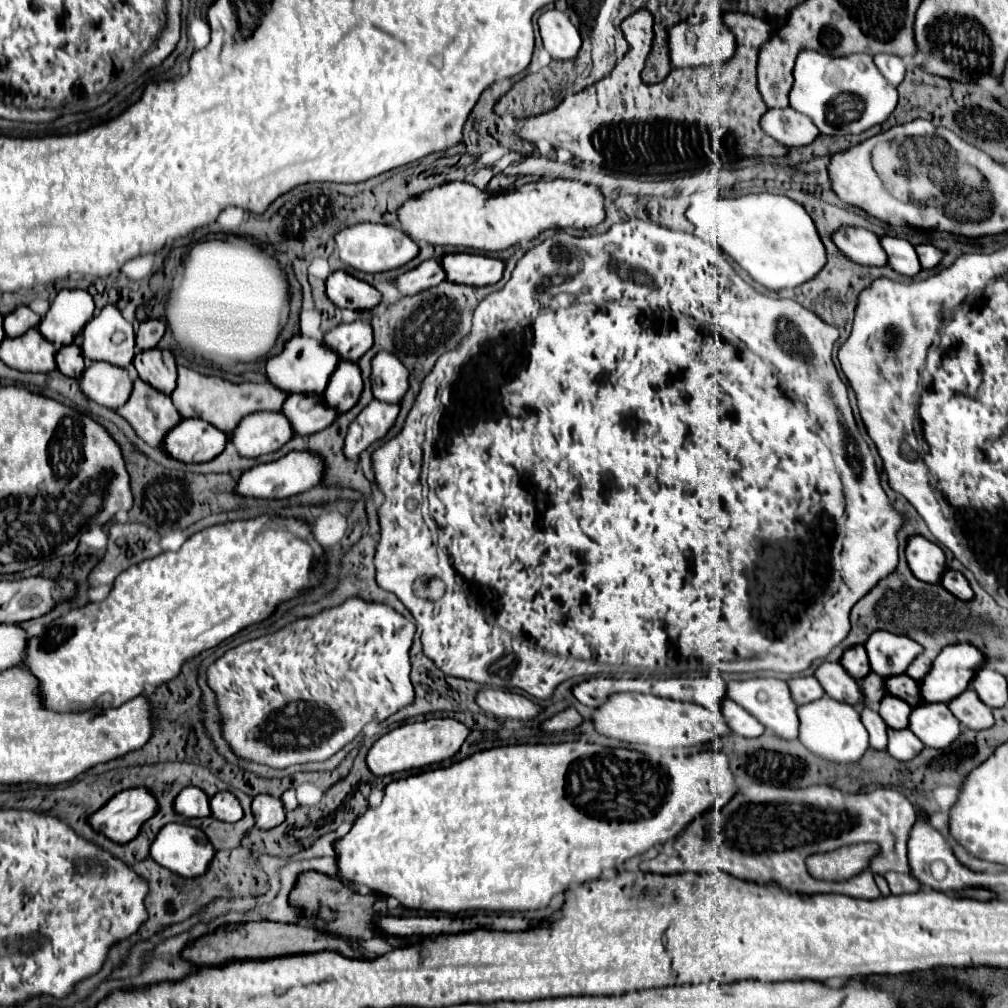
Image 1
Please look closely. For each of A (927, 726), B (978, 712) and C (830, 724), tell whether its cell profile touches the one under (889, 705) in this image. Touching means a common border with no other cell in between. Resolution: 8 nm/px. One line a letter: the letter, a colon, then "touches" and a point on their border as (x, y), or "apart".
A: touches (909, 716)
B: apart
C: apart

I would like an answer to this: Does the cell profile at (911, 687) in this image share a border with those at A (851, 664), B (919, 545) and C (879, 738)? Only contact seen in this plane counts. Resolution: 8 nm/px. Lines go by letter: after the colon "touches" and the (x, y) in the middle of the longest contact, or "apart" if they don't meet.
A: apart
B: apart
C: apart

